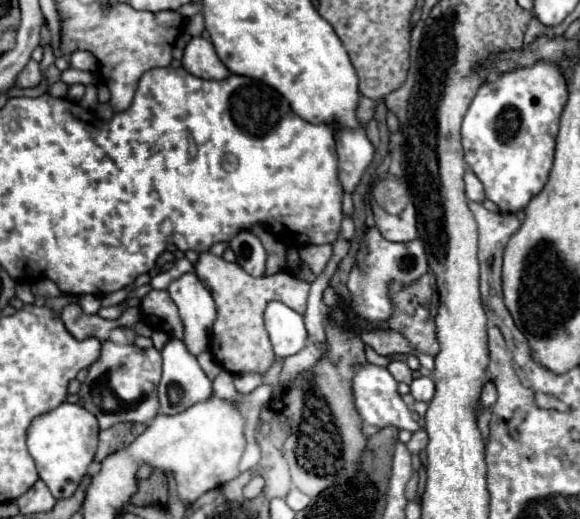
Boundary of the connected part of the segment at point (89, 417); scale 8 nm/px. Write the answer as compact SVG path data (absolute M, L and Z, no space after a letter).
M61 403L57 409L35 417L27 429L27 449L35 459L39 477L45 481L55 499L71 497L87 473L97 449L99 425L93 413L77 403Z

